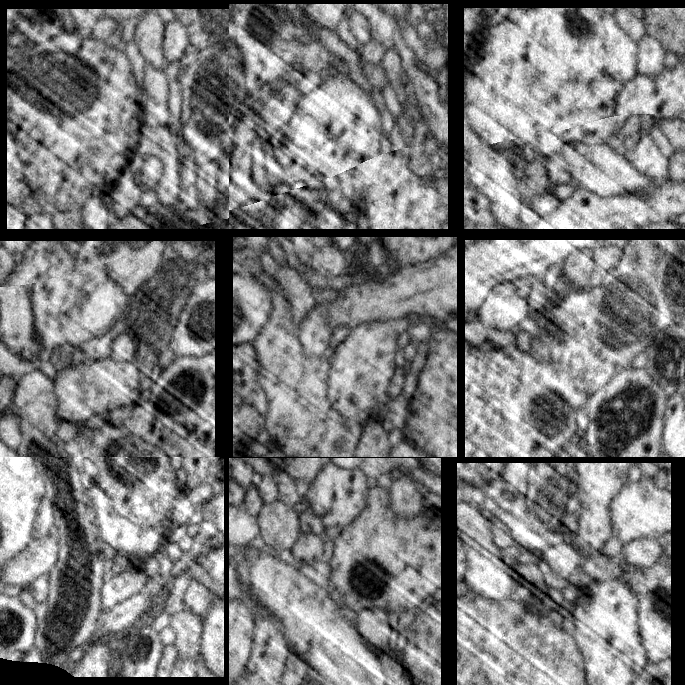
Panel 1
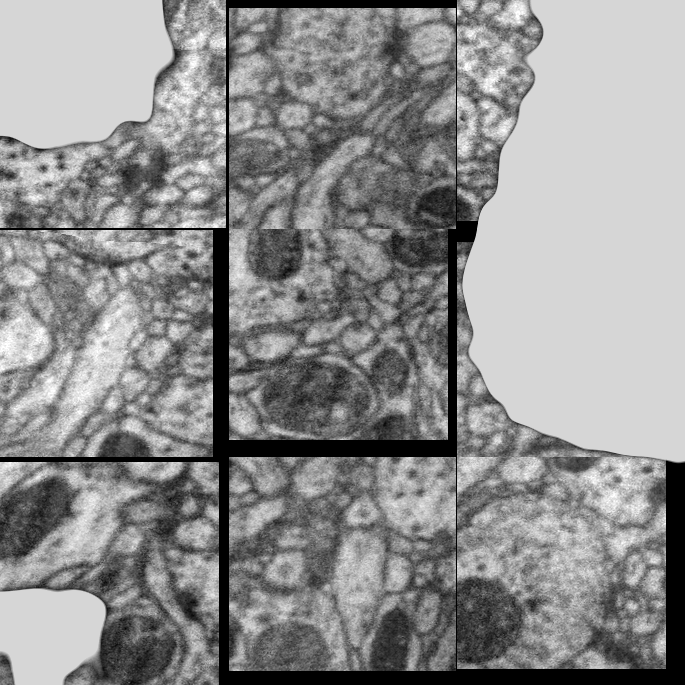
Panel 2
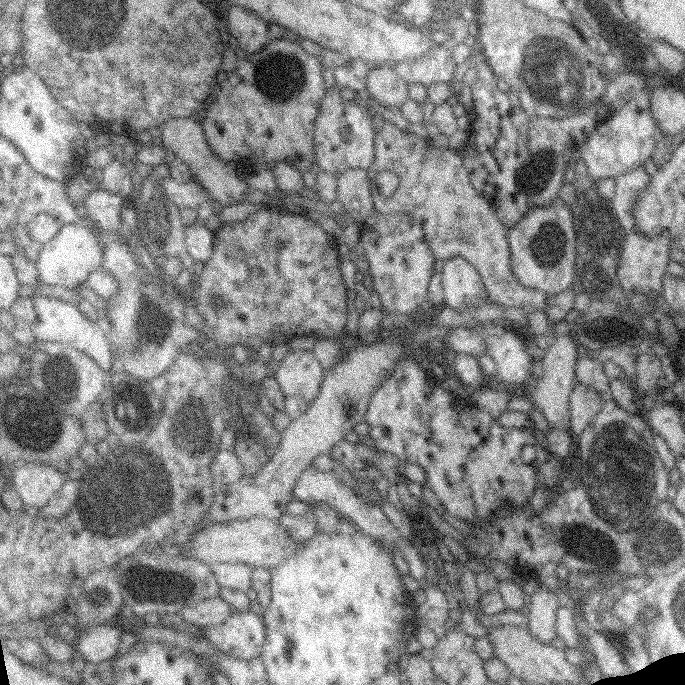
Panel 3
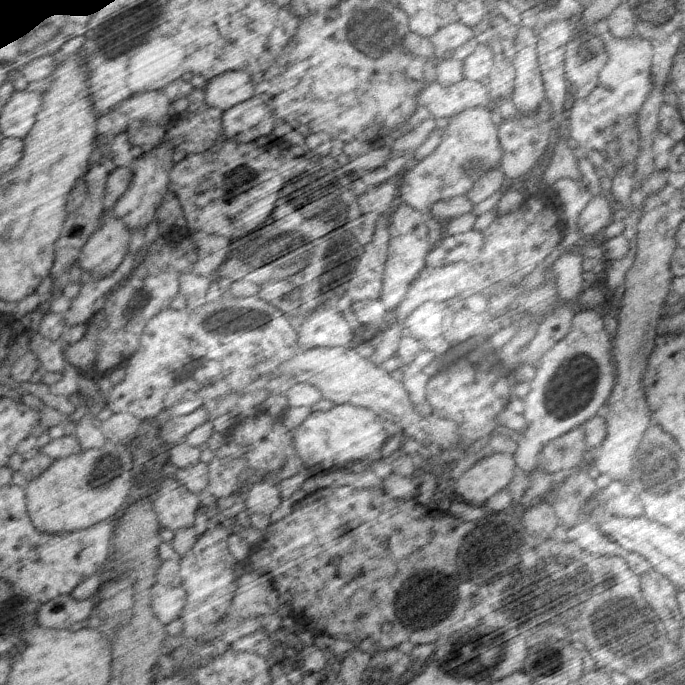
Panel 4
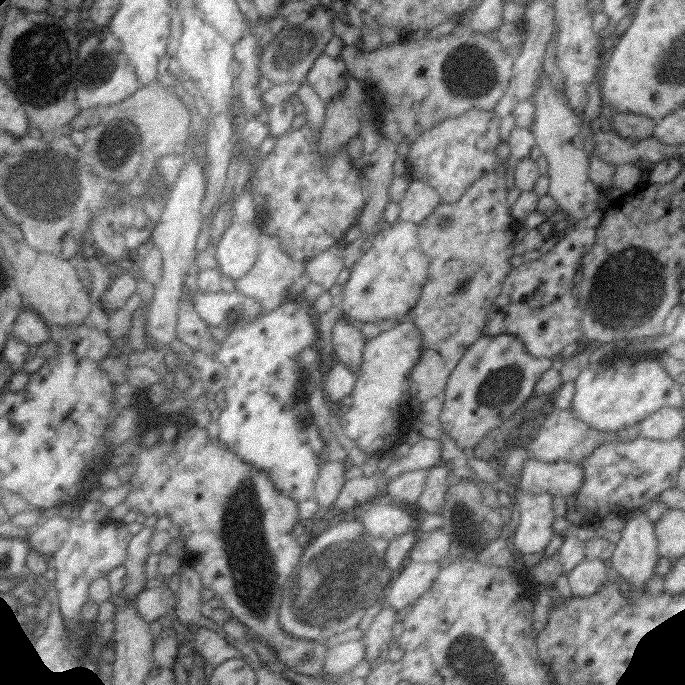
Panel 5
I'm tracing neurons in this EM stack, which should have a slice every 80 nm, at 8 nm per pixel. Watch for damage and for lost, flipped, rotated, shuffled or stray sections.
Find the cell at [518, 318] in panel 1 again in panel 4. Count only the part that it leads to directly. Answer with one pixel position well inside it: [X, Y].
[486, 477]

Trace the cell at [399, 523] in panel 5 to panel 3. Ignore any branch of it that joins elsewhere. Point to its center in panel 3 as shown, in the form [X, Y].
[585, 404]

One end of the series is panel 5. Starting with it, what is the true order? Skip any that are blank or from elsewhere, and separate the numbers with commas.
5, 2, 3, 1, 4

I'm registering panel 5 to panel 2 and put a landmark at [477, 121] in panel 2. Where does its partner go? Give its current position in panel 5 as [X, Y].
[588, 416]

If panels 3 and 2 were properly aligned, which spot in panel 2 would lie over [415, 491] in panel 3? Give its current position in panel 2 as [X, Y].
[110, 167]

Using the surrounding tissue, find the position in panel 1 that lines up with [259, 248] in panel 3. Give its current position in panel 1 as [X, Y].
[485, 444]

